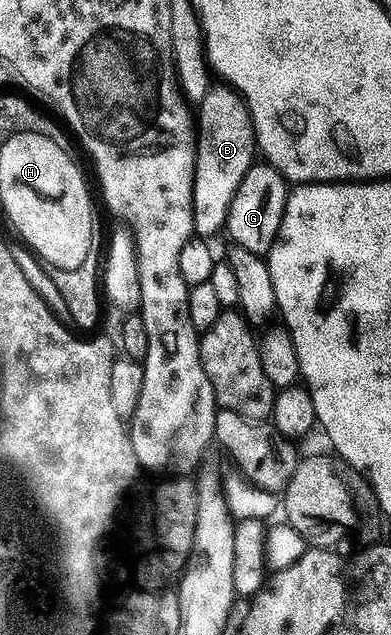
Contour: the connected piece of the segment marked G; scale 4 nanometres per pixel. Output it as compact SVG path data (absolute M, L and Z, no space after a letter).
M267 162L253 163L252 168L244 175L228 211L229 241L242 246L251 252L267 254L276 241L280 219L284 213L284 204L288 200L289 185L282 173Z

